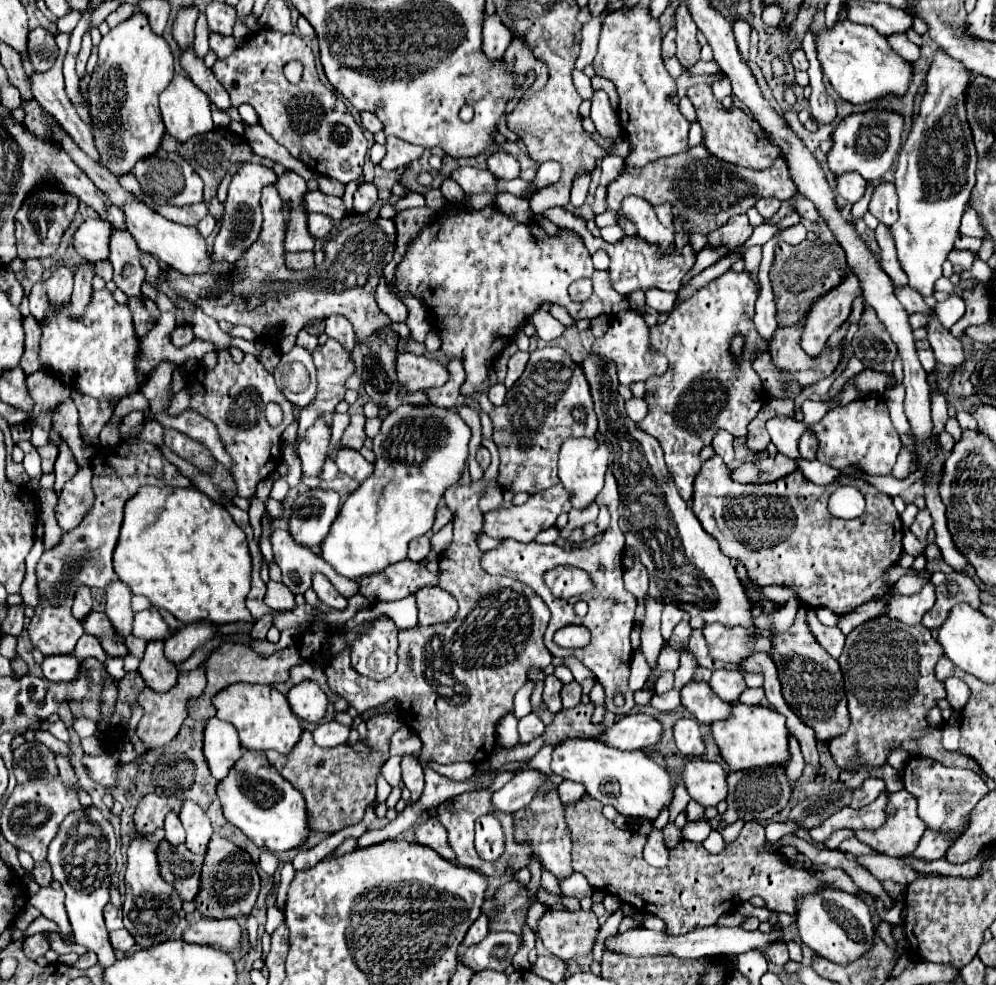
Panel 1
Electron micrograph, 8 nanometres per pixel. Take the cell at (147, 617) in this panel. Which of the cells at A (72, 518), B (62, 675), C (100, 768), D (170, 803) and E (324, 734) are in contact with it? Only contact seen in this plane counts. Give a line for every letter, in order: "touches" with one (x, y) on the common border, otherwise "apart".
A: apart
B: apart
C: apart
D: apart
E: apart

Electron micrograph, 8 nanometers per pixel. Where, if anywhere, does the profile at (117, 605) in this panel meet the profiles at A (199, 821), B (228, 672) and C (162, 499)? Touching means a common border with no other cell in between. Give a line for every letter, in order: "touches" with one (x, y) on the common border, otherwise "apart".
A: apart
B: apart
C: touches (126, 584)

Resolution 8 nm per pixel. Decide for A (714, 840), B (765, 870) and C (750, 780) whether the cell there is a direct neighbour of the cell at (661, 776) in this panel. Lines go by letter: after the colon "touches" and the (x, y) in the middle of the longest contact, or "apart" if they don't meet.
A: apart
B: touches (594, 798)
C: apart

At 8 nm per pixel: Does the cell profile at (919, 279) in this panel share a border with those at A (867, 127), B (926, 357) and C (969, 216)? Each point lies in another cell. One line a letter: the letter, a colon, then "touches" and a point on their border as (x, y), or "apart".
A: touches (896, 155)
B: apart
C: touches (960, 219)

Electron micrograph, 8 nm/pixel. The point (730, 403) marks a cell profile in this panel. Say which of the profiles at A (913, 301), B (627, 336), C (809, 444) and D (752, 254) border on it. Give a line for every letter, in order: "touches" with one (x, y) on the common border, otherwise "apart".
A: apart
B: touches (660, 354)
C: apart
D: touches (749, 272)

